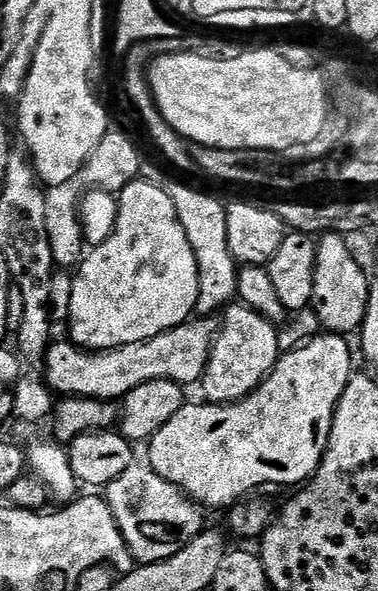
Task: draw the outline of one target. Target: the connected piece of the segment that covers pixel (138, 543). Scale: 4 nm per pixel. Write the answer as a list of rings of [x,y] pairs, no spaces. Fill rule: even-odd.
[[[134,464],[106,487],[106,499],[131,557],[140,564],[161,562],[190,544],[205,529],[201,507],[179,486],[167,482],[147,464]]]

